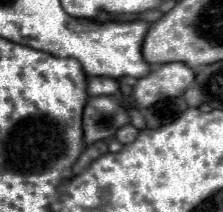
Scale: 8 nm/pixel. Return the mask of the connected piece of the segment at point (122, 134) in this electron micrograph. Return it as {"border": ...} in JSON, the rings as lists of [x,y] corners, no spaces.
{"border":[[[126,124],[126,126],[120,128],[118,134],[116,134],[118,142],[122,142],[122,144],[130,144],[132,140],[136,140],[136,136],[138,136],[138,130],[136,130],[132,124]]]}

